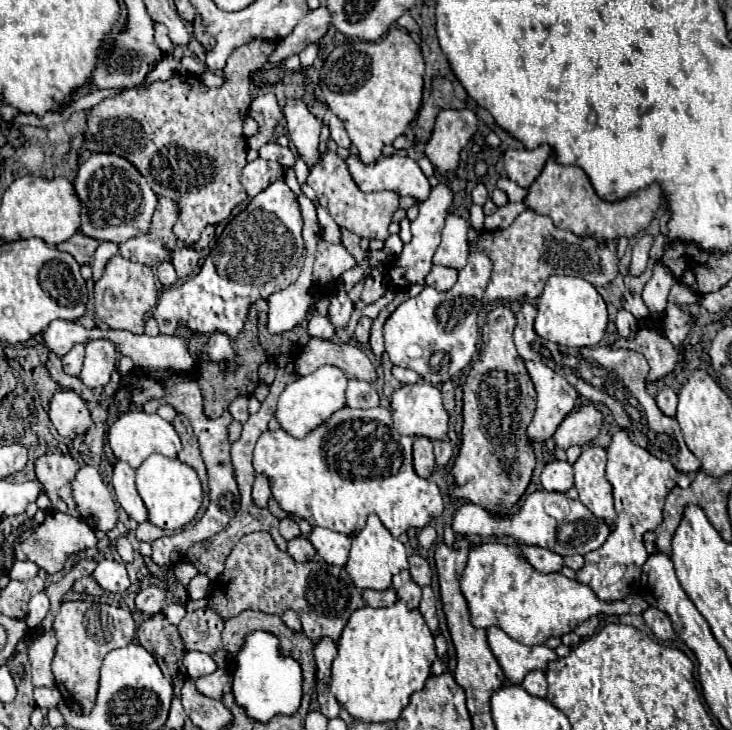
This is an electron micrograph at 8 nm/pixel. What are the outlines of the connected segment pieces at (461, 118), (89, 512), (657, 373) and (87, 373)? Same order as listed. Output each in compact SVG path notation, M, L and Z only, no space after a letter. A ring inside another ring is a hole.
M442 110L436 118L436 128L426 144L426 156L434 168L446 176L454 178L460 162L462 148L470 142L478 130L478 116L472 110Z
M82 466L72 481L72 493L82 520L94 530L110 532L118 524L116 502L94 466Z
M656 326L652 328L640 328L636 334L632 334L628 340L618 338L612 348L632 348L646 356L650 364L648 380L658 380L674 370L678 352L672 346L668 338L664 338Z
M90 340L86 344L84 368L80 372L80 380L90 386L106 386L110 382L110 374L116 370L116 346L110 340Z

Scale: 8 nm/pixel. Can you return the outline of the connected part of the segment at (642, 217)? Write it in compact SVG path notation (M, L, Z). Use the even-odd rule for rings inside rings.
M550 156L542 174L530 186L524 202L534 212L548 214L556 226L576 232L576 236L594 236L596 240L606 242L610 238L620 238L620 236L630 238L640 230L644 230L652 222L654 212L662 202L662 188L658 182L654 182L648 188L638 190L622 200L606 202L594 192L584 170L580 170L578 166L560 166L554 160L554 156Z

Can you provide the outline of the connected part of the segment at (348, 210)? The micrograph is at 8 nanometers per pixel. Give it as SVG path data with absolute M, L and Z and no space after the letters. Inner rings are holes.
M326 150L320 156L320 160L310 168L306 184L316 192L320 204L328 208L330 216L334 218L334 222L338 226L344 226L350 232L354 232L362 238L368 238L368 240L372 240L372 238L386 240L390 236L388 226L390 226L392 214L398 210L400 196L396 192L370 192L370 194L362 192L356 186L356 182L352 180L348 164L342 158L338 158L336 152Z

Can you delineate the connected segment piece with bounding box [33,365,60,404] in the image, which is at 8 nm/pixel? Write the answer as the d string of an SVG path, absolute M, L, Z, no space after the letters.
M40 365L33 370L33 380L36 384L36 390L38 390L38 394L40 394L40 398L42 398L44 404L46 404L46 402L52 398L52 394L60 388L50 377L45 365Z

